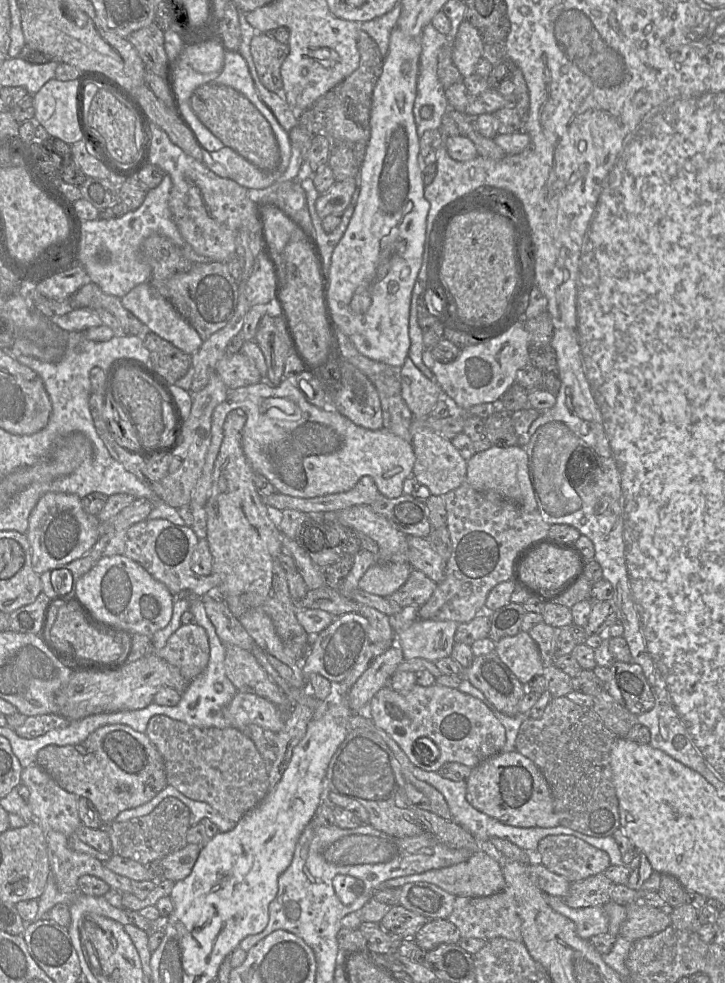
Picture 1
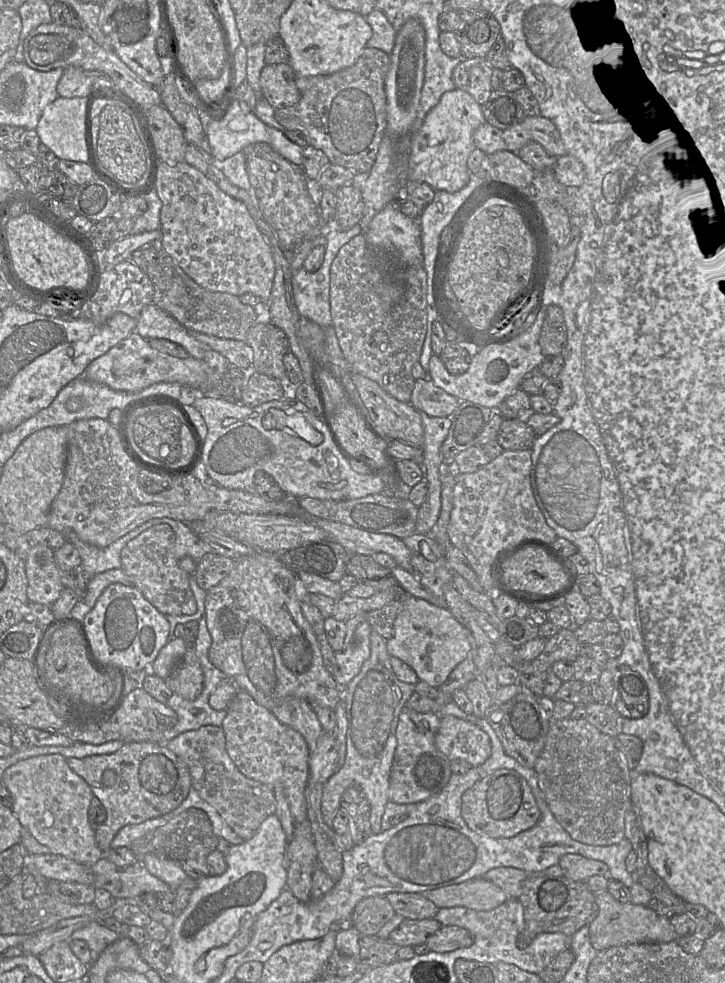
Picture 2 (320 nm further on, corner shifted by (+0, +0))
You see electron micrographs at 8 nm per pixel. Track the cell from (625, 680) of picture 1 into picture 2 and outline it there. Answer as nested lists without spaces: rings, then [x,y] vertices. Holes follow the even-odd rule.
[[[628,666],[614,670],[613,708],[625,719],[641,719],[649,710],[649,692],[644,679]]]

